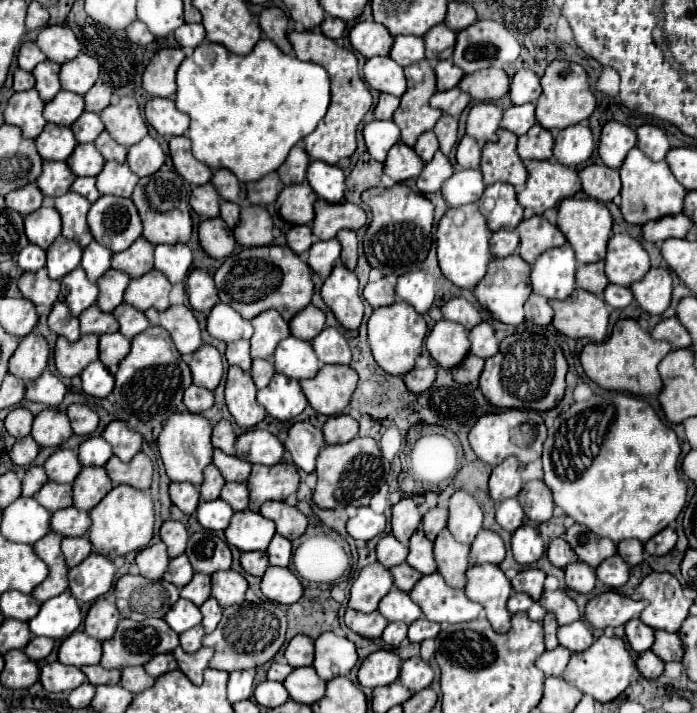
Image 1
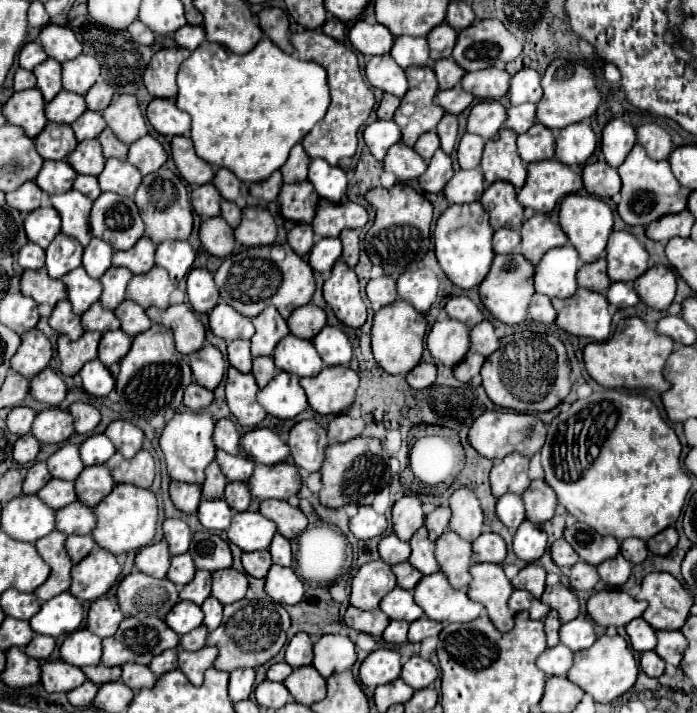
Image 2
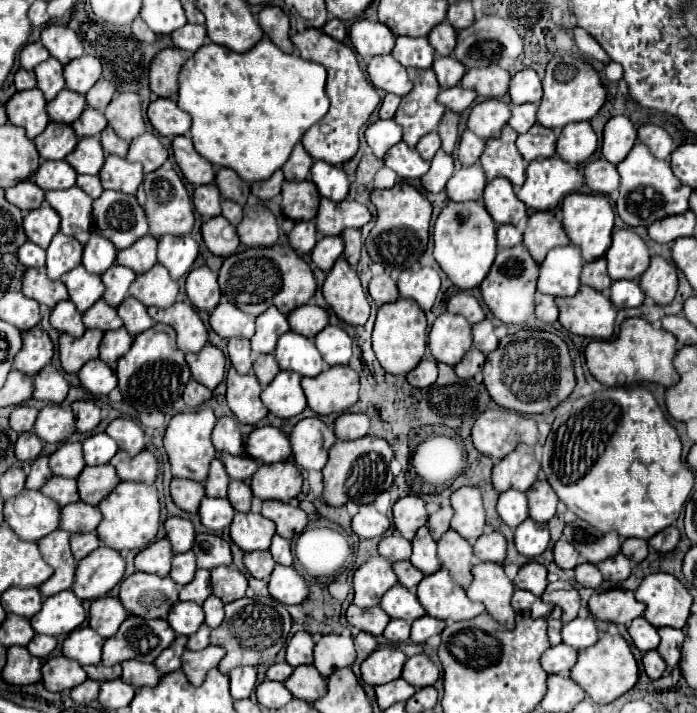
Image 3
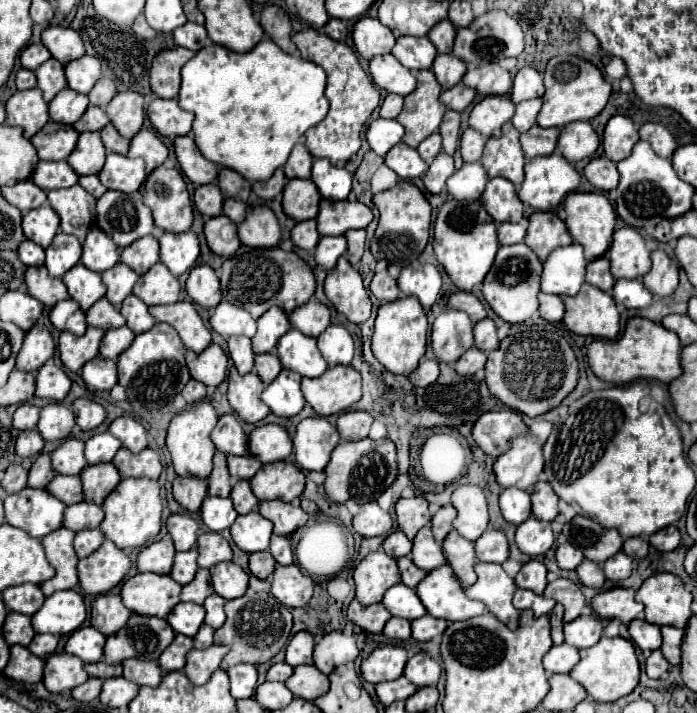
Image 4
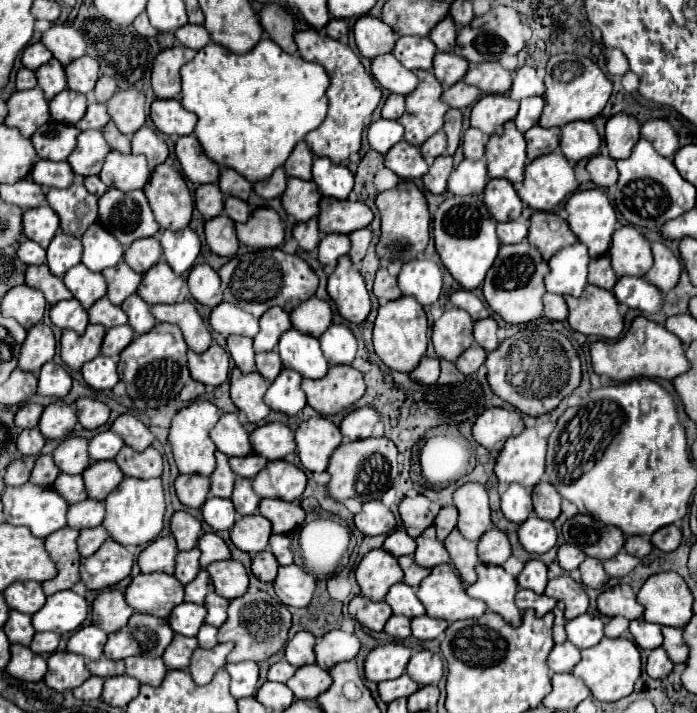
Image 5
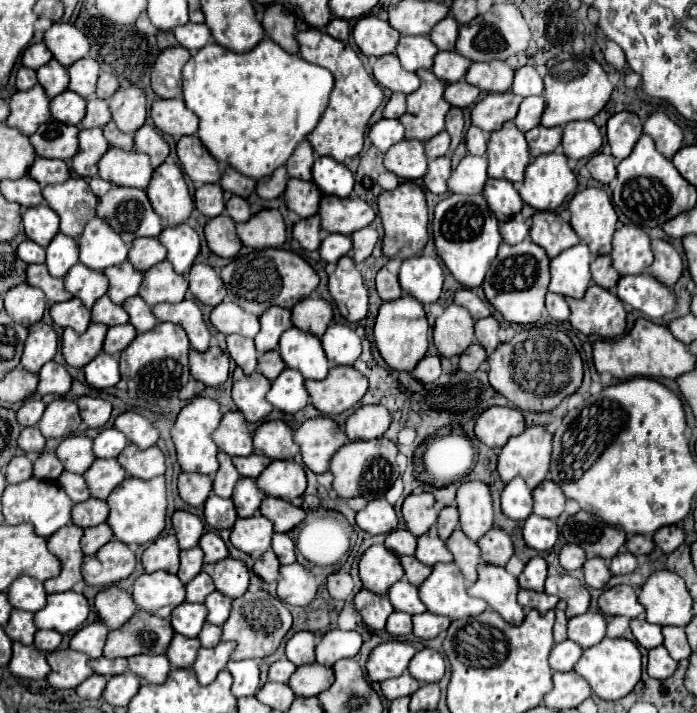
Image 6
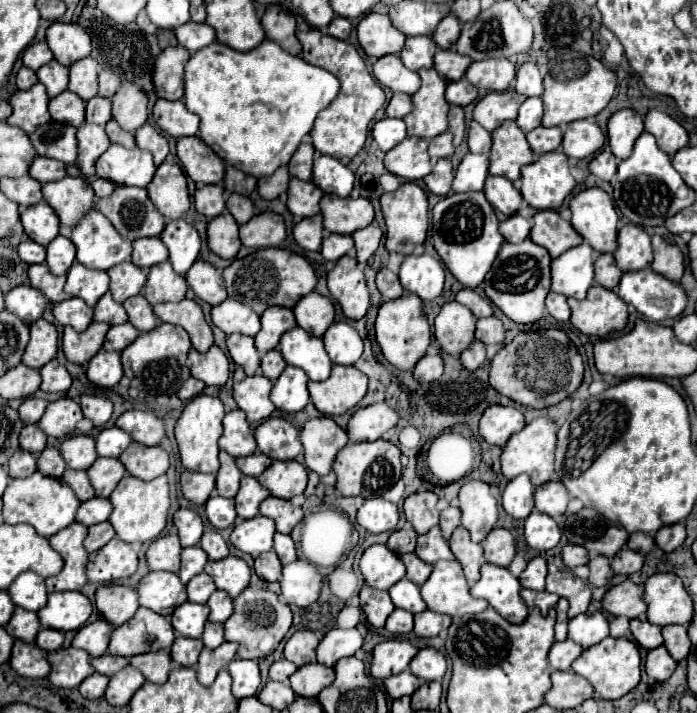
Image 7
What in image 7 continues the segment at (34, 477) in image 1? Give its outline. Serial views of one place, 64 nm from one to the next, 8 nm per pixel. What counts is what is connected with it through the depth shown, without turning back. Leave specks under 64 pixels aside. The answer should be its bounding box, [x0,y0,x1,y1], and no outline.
[36,448,66,478]

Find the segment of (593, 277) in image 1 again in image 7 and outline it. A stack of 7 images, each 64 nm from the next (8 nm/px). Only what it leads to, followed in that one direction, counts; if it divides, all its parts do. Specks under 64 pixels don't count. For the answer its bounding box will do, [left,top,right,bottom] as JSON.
[594,254,622,290]

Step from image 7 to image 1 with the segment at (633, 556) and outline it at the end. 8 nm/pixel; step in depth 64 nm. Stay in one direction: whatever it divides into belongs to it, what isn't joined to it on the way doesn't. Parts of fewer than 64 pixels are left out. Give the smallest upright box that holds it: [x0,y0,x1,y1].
[596,554,630,588]

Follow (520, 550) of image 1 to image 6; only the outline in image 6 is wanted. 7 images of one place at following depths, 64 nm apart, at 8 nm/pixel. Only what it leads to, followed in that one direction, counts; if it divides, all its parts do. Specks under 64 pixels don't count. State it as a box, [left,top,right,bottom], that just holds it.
[522,516,558,552]

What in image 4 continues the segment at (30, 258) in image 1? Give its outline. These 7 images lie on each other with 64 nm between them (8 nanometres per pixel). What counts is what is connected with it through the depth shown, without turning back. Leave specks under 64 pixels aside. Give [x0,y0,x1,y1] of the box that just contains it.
[18,240,44,266]

